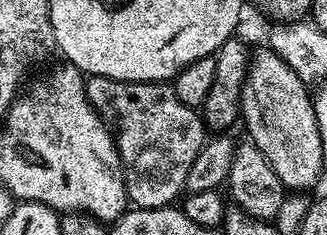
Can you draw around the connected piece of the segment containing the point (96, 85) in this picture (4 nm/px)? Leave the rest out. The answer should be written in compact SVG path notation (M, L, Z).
M89 76L86 95L114 134L116 149L120 152L120 164L124 167L124 186L128 188L129 202L138 209L171 206L175 202L172 200L185 192L186 175L190 175L190 166L194 164L194 159L198 159L198 151L202 151L204 146L206 126L203 116L197 110L186 107L171 84L158 81L119 81Z

